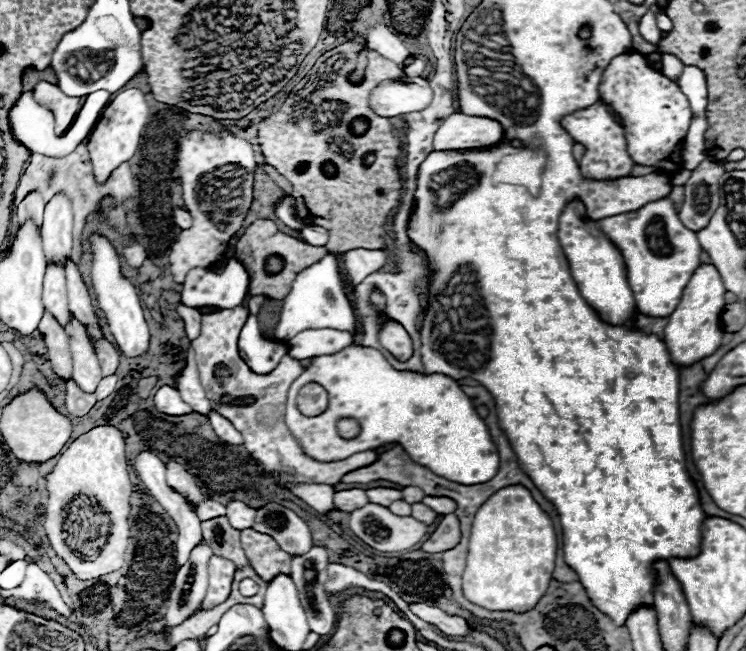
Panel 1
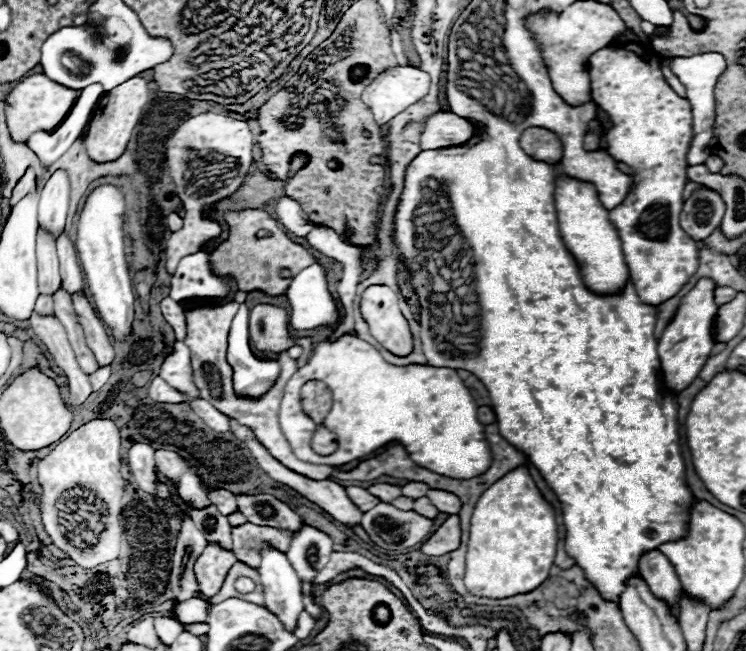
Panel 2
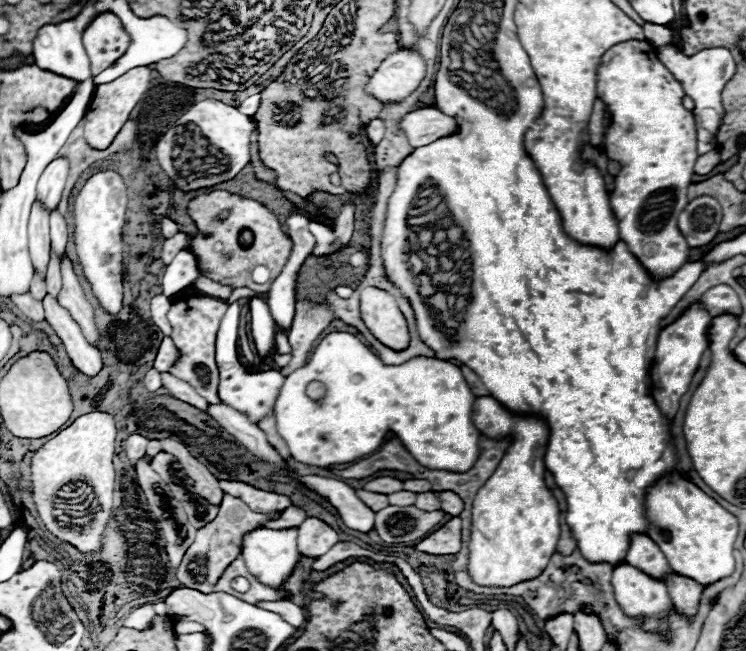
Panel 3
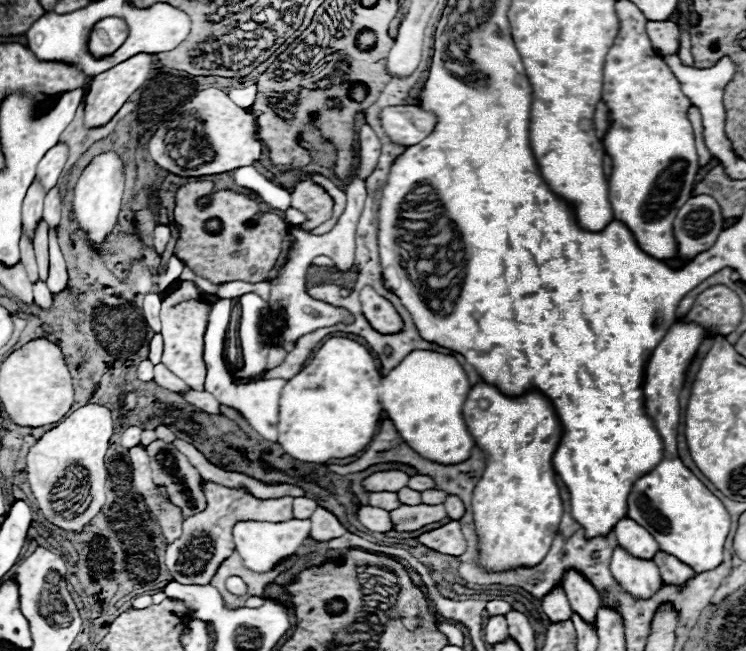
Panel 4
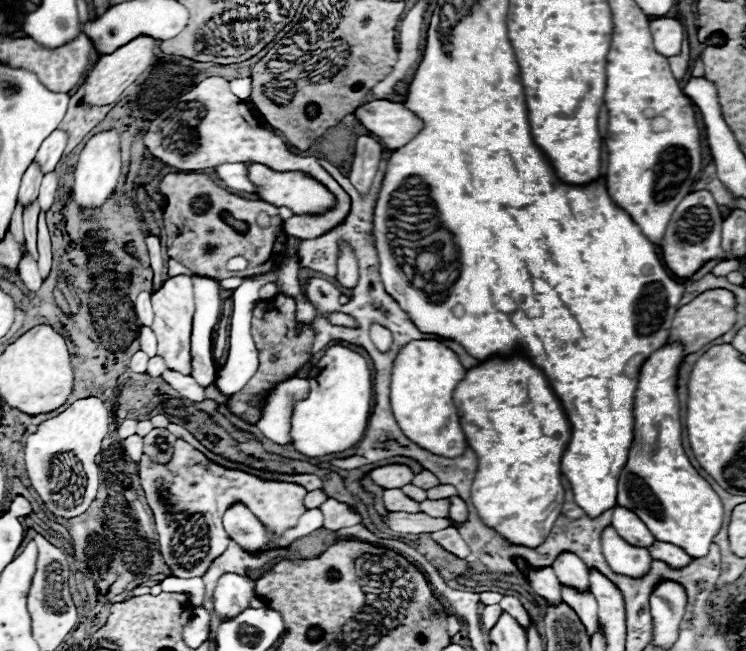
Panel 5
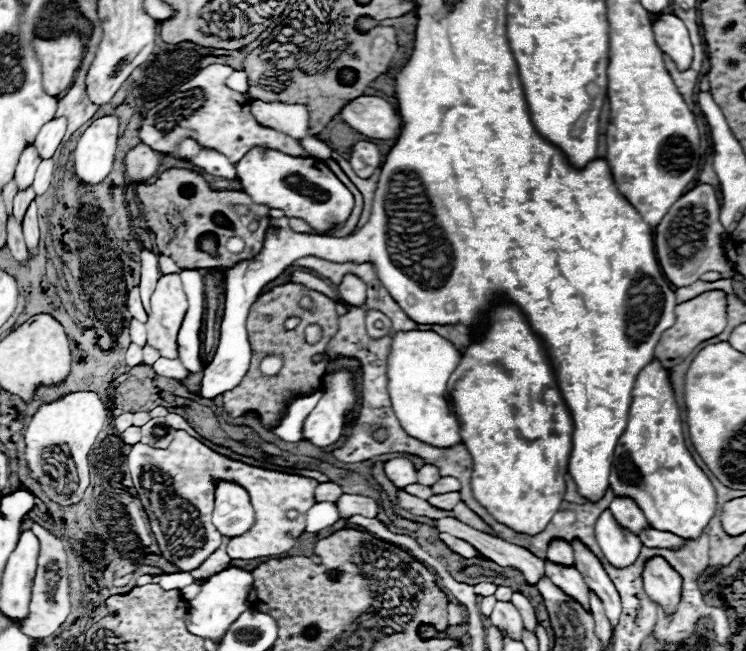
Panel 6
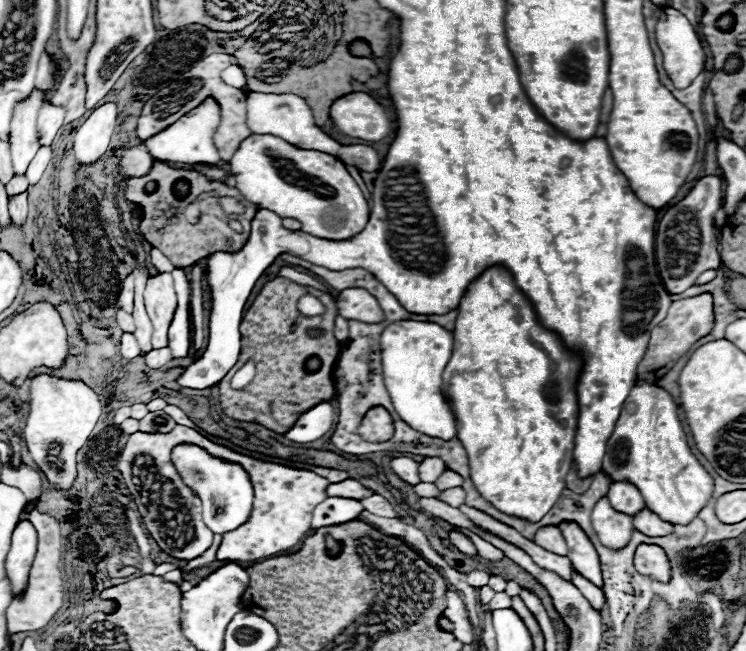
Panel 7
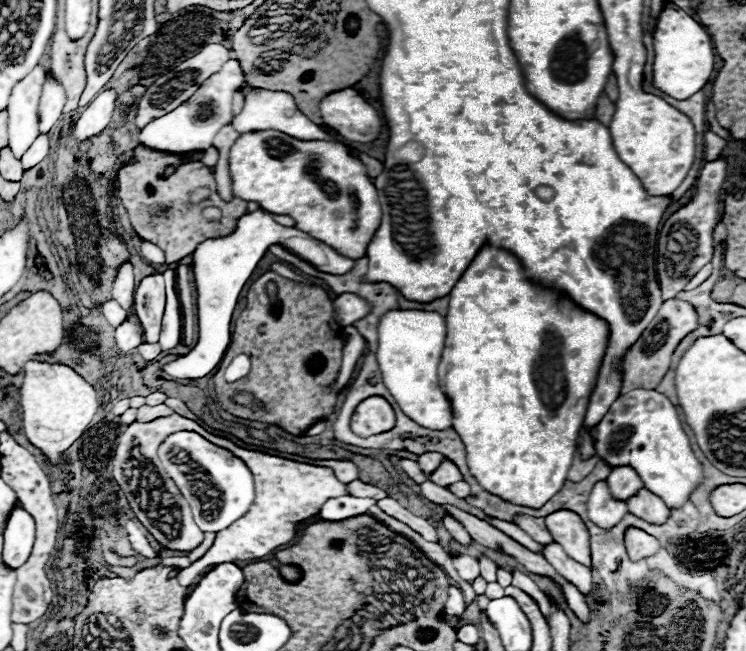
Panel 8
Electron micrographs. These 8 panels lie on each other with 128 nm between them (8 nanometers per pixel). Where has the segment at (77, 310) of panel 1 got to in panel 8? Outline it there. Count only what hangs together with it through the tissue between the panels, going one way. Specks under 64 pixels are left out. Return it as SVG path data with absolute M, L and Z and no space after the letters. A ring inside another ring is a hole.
M38 134L38 138L28 148L28 152L24 152L24 156L22 156L22 168L28 170L28 168L36 166L38 162L42 162L48 156L48 152L50 152L48 134Z

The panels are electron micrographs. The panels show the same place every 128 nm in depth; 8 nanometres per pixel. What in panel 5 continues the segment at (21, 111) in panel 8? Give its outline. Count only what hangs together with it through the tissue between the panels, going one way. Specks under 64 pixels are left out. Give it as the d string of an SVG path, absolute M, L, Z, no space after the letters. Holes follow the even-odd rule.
M32 162L26 172L24 172L24 178L22 178L22 184L20 184L20 192L18 192L18 202L22 206L30 204L32 200L36 200L38 196L38 188L40 188L40 182L42 182L42 170L38 168L36 162Z

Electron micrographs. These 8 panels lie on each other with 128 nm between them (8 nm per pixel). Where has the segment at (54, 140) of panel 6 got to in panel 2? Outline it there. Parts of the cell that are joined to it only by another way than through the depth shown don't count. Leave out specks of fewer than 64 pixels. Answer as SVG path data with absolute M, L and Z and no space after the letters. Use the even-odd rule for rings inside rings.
M56 170L44 184L38 200L38 222L50 234L58 236L66 226L70 202L70 182L66 170Z

